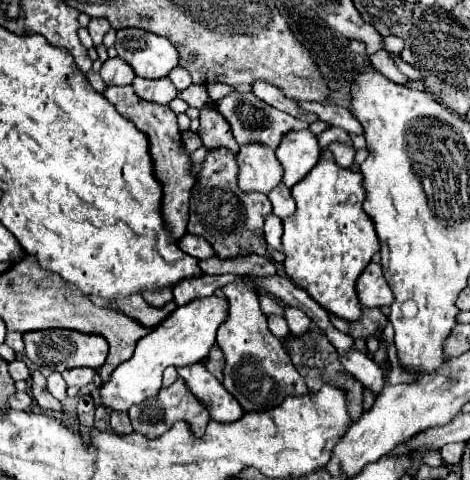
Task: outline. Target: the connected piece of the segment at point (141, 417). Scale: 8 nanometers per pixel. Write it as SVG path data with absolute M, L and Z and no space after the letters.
M180 377L176 379L176 383L172 383L170 387L162 387L158 397L148 401L148 405L136 405L128 411L130 421L134 425L134 431L140 435L148 435L150 431L168 431L176 421L184 421L190 425L194 437L202 437L206 431L206 425L210 421L208 411L200 405L200 401L188 391L188 387L184 385L184 381L180 381Z

